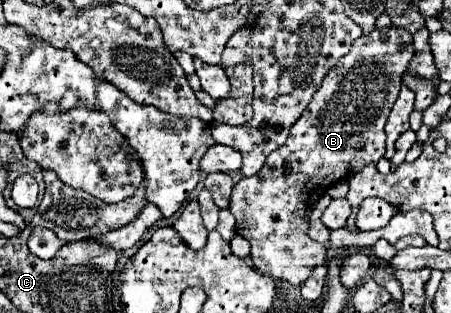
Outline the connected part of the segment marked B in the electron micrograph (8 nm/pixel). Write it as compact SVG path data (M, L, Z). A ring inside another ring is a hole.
M397 27L373 29L369 35L359 37L351 51L339 59L339 63L325 75L315 99L307 105L307 111L295 121L287 143L273 151L259 175L241 179L235 183L231 193L229 211L235 217L237 235L245 237L251 243L251 259L257 269L267 273L273 279L285 279L293 285L301 285L309 279L311 271L317 265L327 261L325 245L313 241L307 235L309 215L317 199L331 187L335 181L348 178L361 171L369 163L377 163L385 155L385 121L389 111L399 95L401 77L407 71L407 63L413 55L413 39L407 31Z

